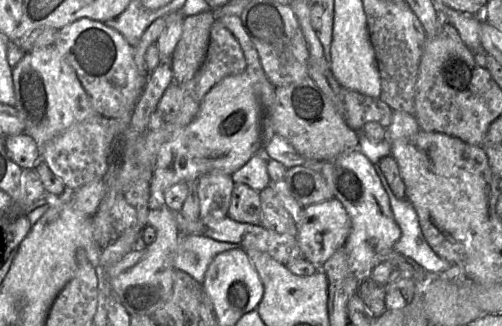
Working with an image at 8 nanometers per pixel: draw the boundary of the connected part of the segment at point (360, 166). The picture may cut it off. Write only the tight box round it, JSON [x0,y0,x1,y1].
[321,150,401,282]

